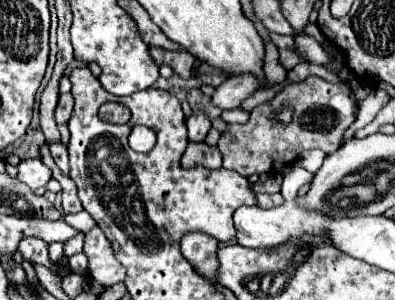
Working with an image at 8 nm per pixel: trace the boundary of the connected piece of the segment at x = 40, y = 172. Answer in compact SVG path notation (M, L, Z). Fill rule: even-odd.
M22 160L18 164L18 176L16 176L20 182L24 182L26 186L30 186L32 190L38 190L38 188L44 188L50 178L52 178L52 172L42 164L42 160Z

